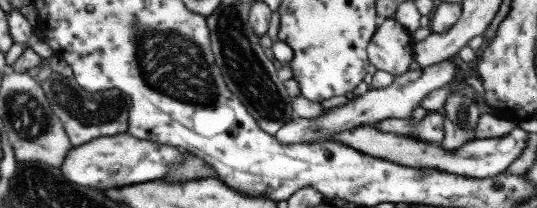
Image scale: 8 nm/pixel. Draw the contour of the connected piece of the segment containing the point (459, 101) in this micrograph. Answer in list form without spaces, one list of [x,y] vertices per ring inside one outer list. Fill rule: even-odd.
[[[452,91],[444,101],[441,111],[444,117],[445,136],[438,144],[446,151],[454,151],[478,139],[474,129],[481,114],[474,99]]]

